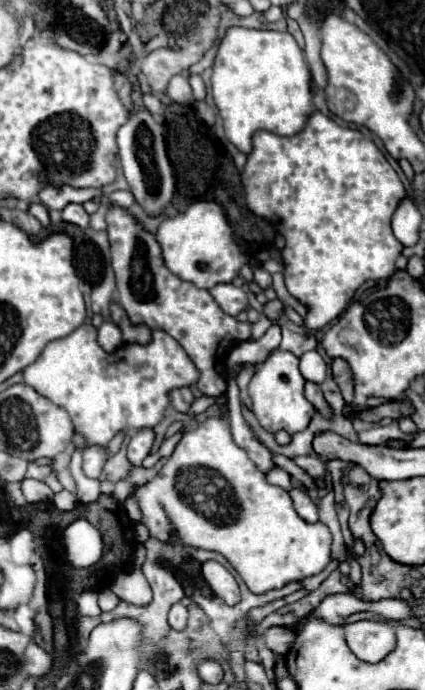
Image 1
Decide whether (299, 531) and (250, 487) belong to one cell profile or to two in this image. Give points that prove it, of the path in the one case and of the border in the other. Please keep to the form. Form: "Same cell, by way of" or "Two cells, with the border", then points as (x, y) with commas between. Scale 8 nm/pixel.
Same cell, by way of (266, 517)

